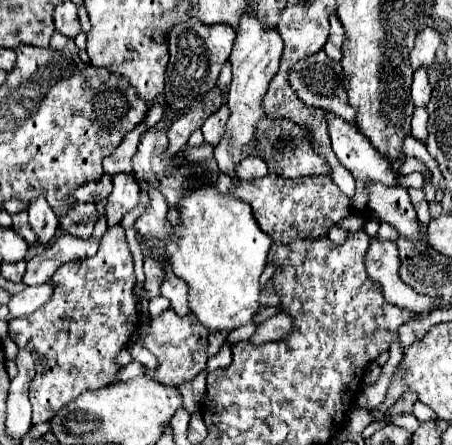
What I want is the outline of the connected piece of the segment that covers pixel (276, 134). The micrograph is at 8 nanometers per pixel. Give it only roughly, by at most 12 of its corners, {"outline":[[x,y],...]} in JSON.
{"outline":[[260,120],[256,154],[284,178],[332,176],[310,132]]}

